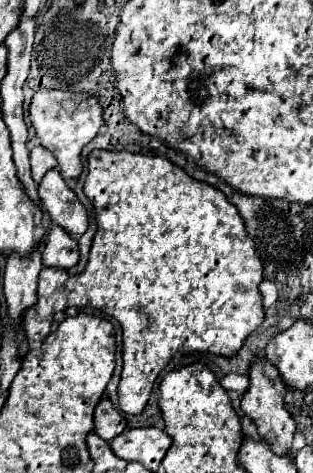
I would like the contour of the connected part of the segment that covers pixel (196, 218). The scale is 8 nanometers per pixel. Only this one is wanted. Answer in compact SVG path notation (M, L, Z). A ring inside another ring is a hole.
M96 149L88 157L88 177L84 183L84 193L92 201L92 205L96 209L96 219L98 219L98 231L94 235L88 265L86 265L84 273L80 273L80 275L68 275L64 269L52 269L52 267L46 269L44 267L40 271L40 281L38 281L38 303L24 313L22 327L24 327L30 341L44 341L50 333L54 313L64 311L68 307L94 307L94 309L100 309L100 311L108 313L110 317L114 317L120 323L122 333L124 333L124 349L122 349L124 367L122 367L122 375L120 375L120 383L118 383L120 409L124 413L138 415L144 411L144 407L150 399L150 393L152 393L152 387L154 387L158 373L168 365L170 357L176 351L200 351L200 353L214 353L214 355L222 355L222 357L232 357L244 345L244 339L262 325L264 305L262 305L260 283L264 279L264 265L262 265L262 259L256 255L252 239L248 241L248 233L246 233L244 221L240 219L238 209L232 203L228 203L226 195L208 183L200 183L200 181L192 179L186 171L182 171L180 167L170 163L166 157L134 155L128 151L98 151Z

